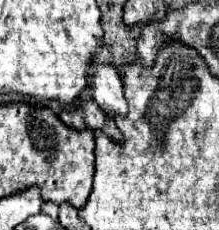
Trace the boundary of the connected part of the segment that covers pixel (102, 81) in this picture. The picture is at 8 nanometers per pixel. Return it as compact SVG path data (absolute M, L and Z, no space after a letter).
M110 64L96 68L96 74L92 76L92 98L100 108L104 108L110 118L128 114L128 104L124 98L120 76L116 68L110 68Z

